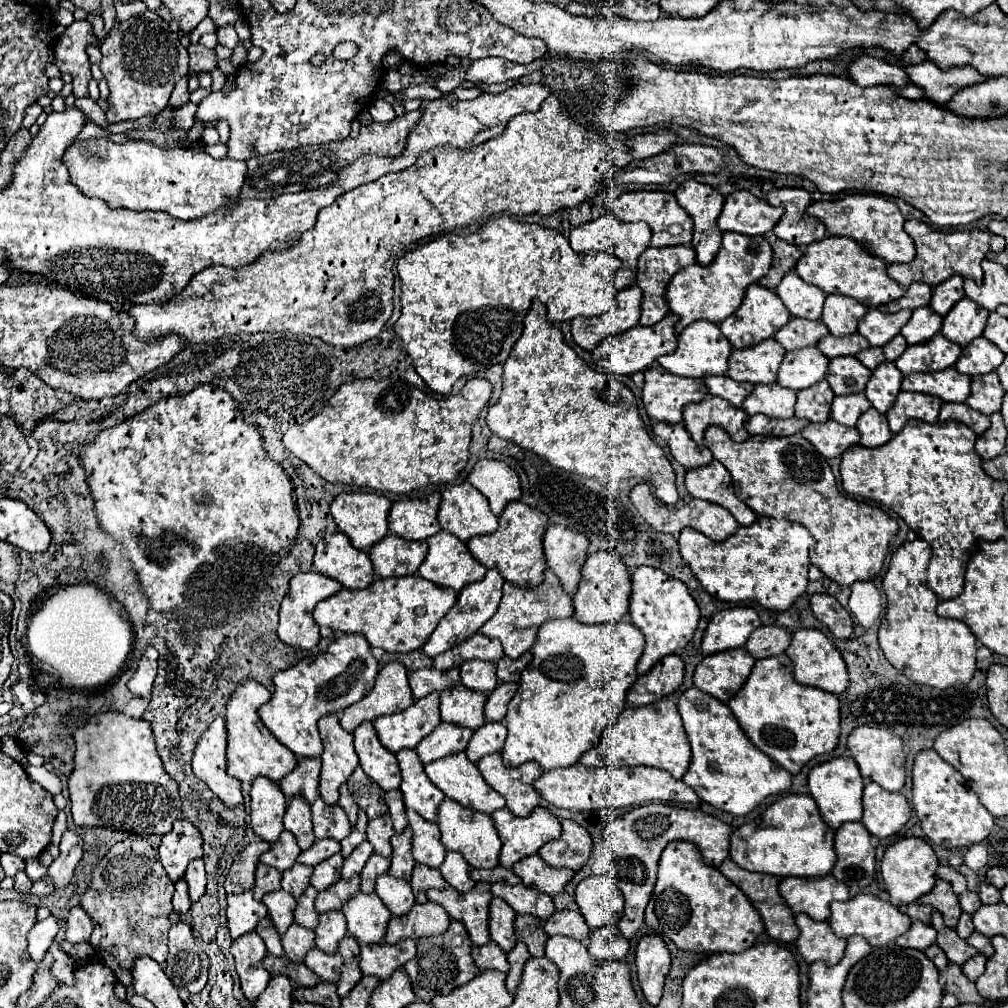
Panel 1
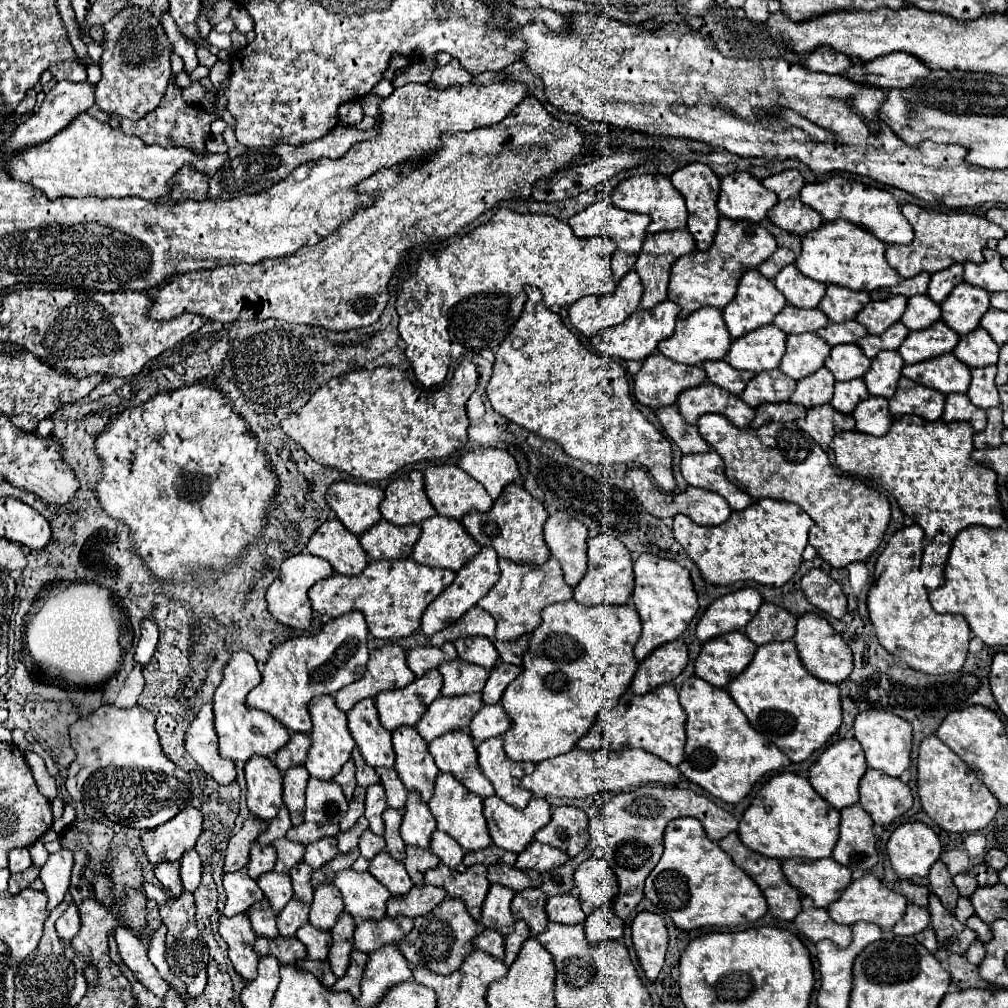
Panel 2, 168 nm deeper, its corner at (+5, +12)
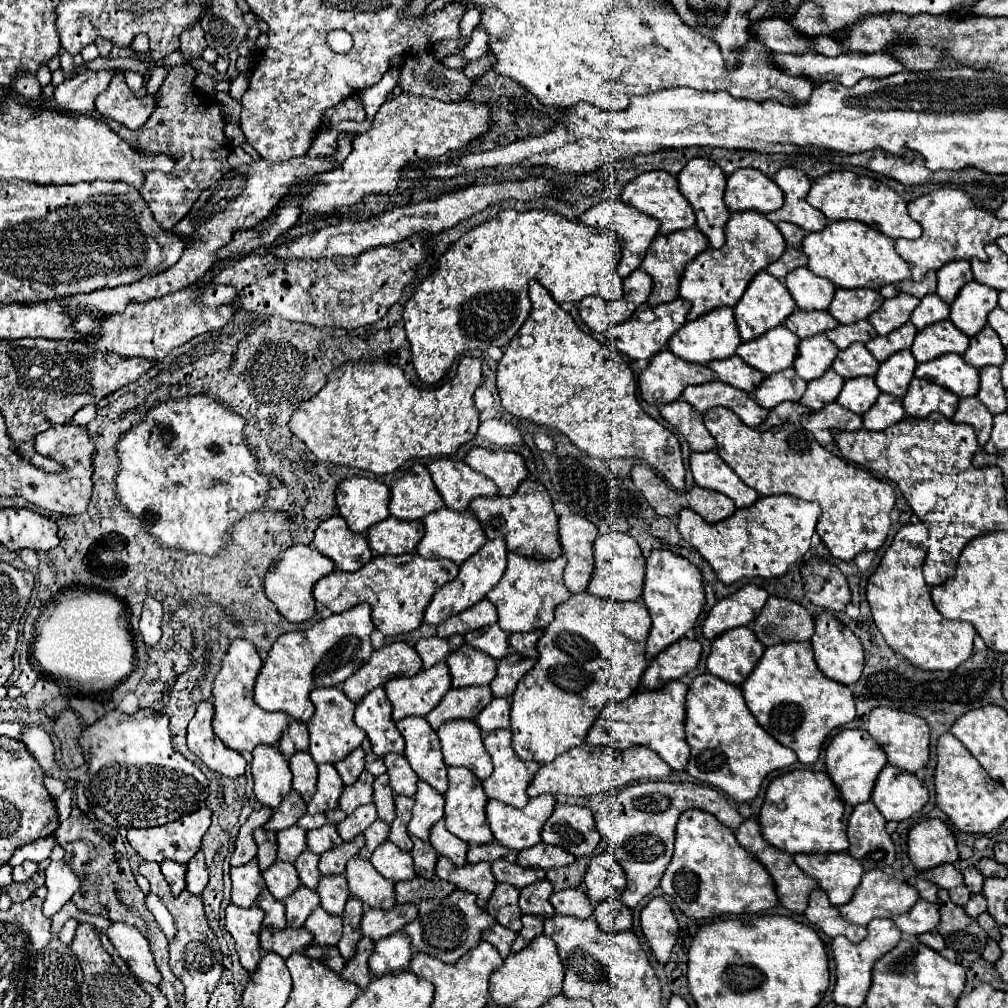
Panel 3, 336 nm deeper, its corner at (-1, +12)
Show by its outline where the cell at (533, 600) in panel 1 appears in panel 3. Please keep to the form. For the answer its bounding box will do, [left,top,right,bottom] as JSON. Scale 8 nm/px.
[487,552,571,632]

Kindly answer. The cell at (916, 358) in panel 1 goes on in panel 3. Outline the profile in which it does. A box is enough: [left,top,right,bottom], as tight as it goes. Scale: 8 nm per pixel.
[911,320,969,362]

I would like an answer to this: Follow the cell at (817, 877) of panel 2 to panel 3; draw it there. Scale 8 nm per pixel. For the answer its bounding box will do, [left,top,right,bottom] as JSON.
[795,852,863,906]

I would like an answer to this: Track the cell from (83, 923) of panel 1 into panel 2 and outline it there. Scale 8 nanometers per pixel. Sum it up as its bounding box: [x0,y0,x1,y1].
[55,902,81,942]

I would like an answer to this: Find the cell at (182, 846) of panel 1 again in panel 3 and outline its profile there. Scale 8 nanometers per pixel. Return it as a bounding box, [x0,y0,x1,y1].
[127,808,211,864]

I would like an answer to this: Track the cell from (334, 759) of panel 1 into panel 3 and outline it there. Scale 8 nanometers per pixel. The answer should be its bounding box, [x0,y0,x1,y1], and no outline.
[307,686,365,764]

